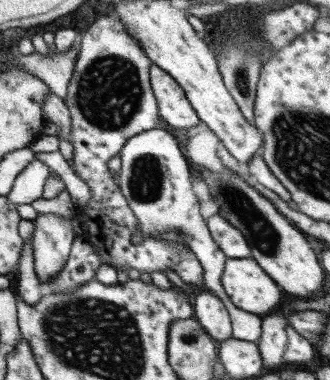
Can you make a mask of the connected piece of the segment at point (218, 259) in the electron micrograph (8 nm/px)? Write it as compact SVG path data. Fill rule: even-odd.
M153 128L130 139L119 156L122 165L119 172L120 187L130 208L135 212L136 219L139 220L139 228L136 228L137 234L133 236L133 244L139 245L147 238L157 239L159 234L165 232L181 232L185 236L187 248L200 262L203 284L211 294L221 299L227 309L232 328L231 336L237 340L256 343L261 336L261 317L237 308L224 294L221 278L225 270L226 254L215 244L199 214L197 198L187 180L189 176L187 158L181 152L179 142L167 130Z

